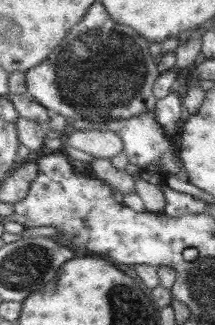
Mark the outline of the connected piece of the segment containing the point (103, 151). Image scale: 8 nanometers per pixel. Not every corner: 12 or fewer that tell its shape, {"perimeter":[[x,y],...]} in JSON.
{"perimeter":[[69,129],[64,143],[94,158],[123,151],[111,130]]}

